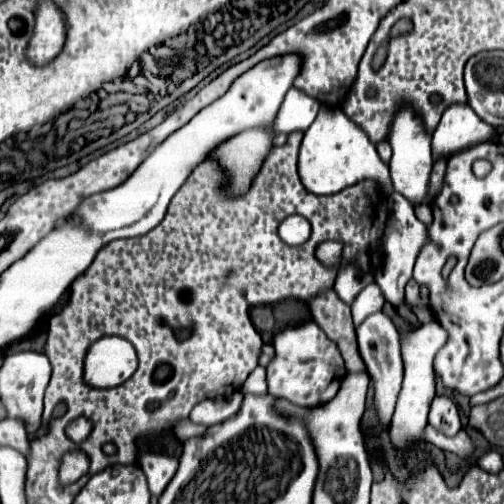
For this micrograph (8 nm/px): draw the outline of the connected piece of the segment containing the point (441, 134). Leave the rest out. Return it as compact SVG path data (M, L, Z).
M451 104L433 132L433 158L451 156L471 144L489 140L493 134L495 128L481 122L467 104Z

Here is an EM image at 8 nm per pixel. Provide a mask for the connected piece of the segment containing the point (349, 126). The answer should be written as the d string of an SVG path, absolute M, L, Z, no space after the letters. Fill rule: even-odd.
M321 106L315 122L303 132L297 172L299 172L301 184L311 194L317 194L317 196L337 194L343 188L353 186L365 178L377 182L385 196L391 196L391 192L393 192L393 184L389 178L389 166L381 162L373 142L365 134L365 130L361 126L357 126L353 120L349 120L345 116L345 112L339 108Z

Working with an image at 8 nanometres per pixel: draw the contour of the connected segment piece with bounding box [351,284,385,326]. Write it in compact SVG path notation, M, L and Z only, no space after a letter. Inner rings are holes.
M369 284L365 290L359 292L359 296L355 296L357 300L353 302L351 306L351 312L353 312L353 322L355 326L359 326L369 314L377 312L383 308L385 304L385 298L383 298L383 292L377 284Z

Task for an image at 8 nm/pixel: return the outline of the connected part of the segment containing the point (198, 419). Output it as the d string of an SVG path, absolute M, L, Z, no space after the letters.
M241 392L229 396L229 398L213 398L213 400L203 400L191 410L191 422L195 424L217 424L223 422L225 418L231 418L237 414L241 408Z

